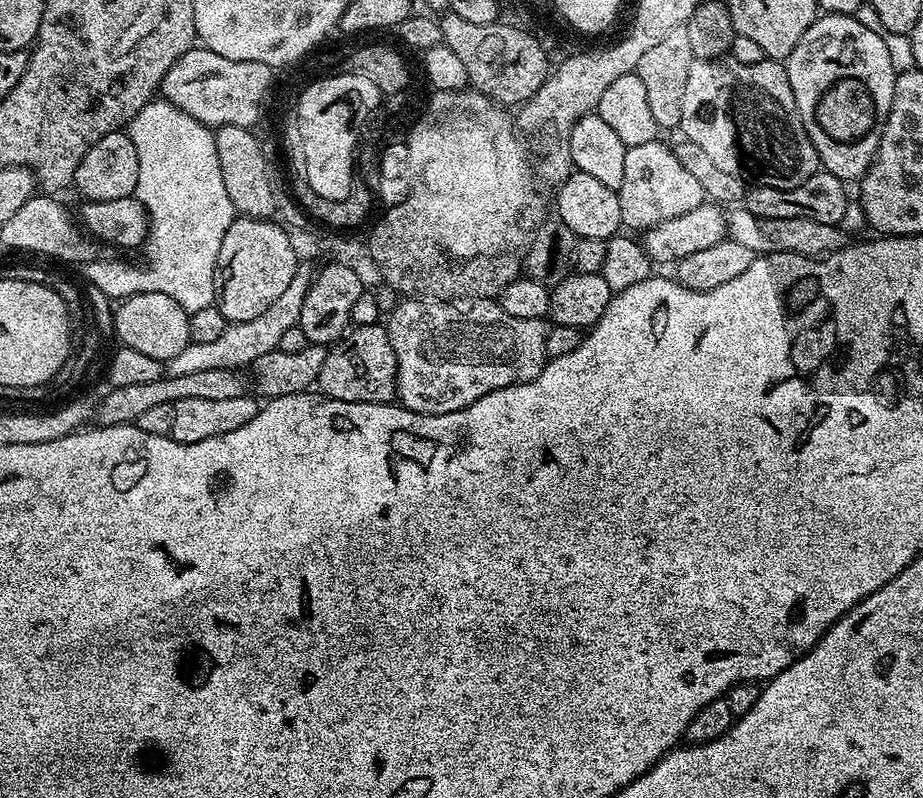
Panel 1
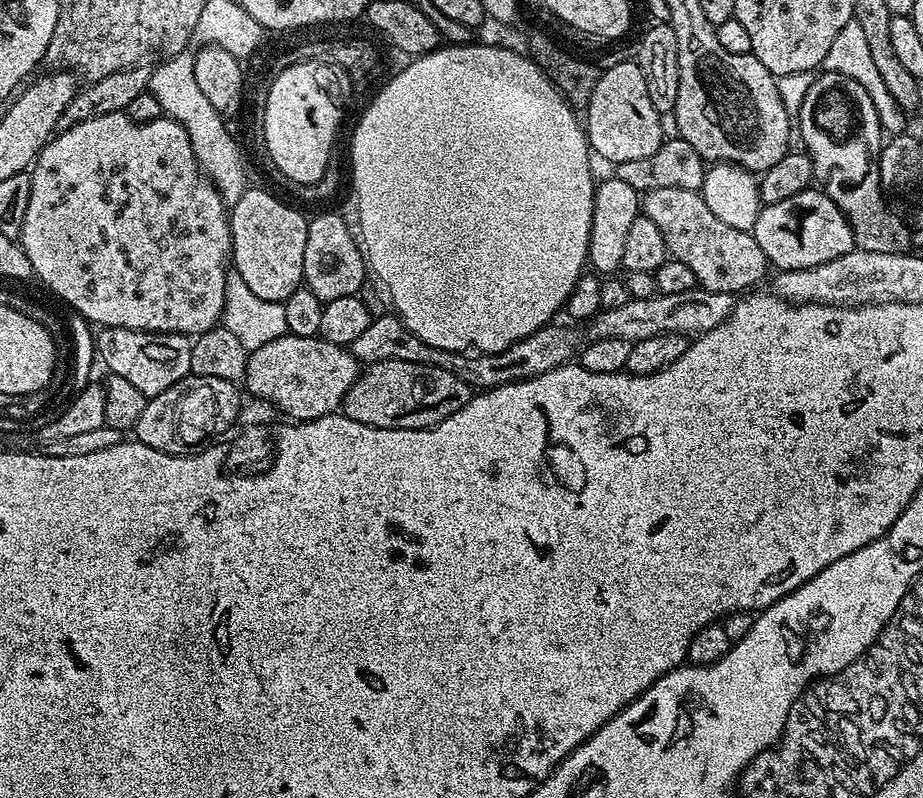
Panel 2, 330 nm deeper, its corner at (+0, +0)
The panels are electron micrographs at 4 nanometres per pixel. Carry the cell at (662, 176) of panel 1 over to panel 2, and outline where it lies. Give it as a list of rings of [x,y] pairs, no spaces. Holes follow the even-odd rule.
[[[677,188],[650,190],[642,196],[642,215],[658,225],[662,238],[666,238],[669,257],[686,262],[686,266],[694,270],[694,278],[703,291],[740,294],[756,286],[751,284],[758,283],[764,271],[769,271],[768,259],[762,254],[762,246],[758,246],[755,236],[722,222],[700,192]]]

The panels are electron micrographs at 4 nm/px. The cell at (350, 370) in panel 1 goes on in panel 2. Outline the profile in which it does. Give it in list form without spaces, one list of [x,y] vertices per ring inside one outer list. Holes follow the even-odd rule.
[[[383,360],[367,365],[350,386],[342,405],[343,415],[371,428],[414,430],[432,428],[472,401],[474,389],[462,378],[438,366],[406,360]]]

